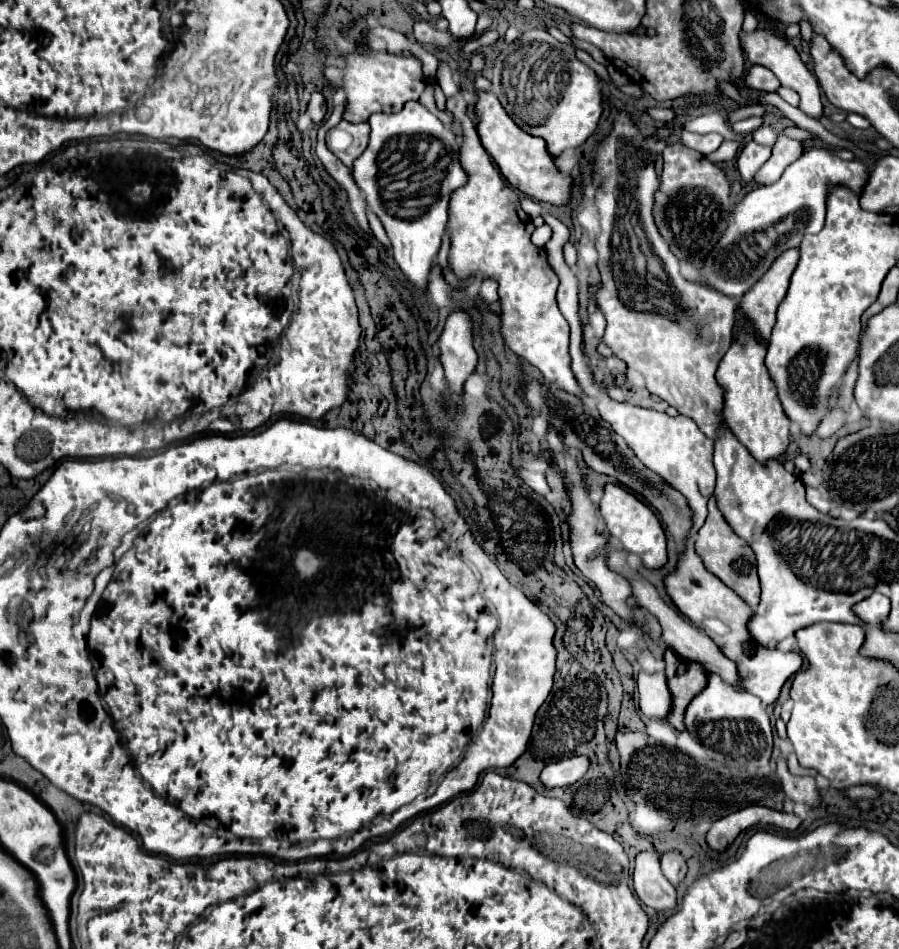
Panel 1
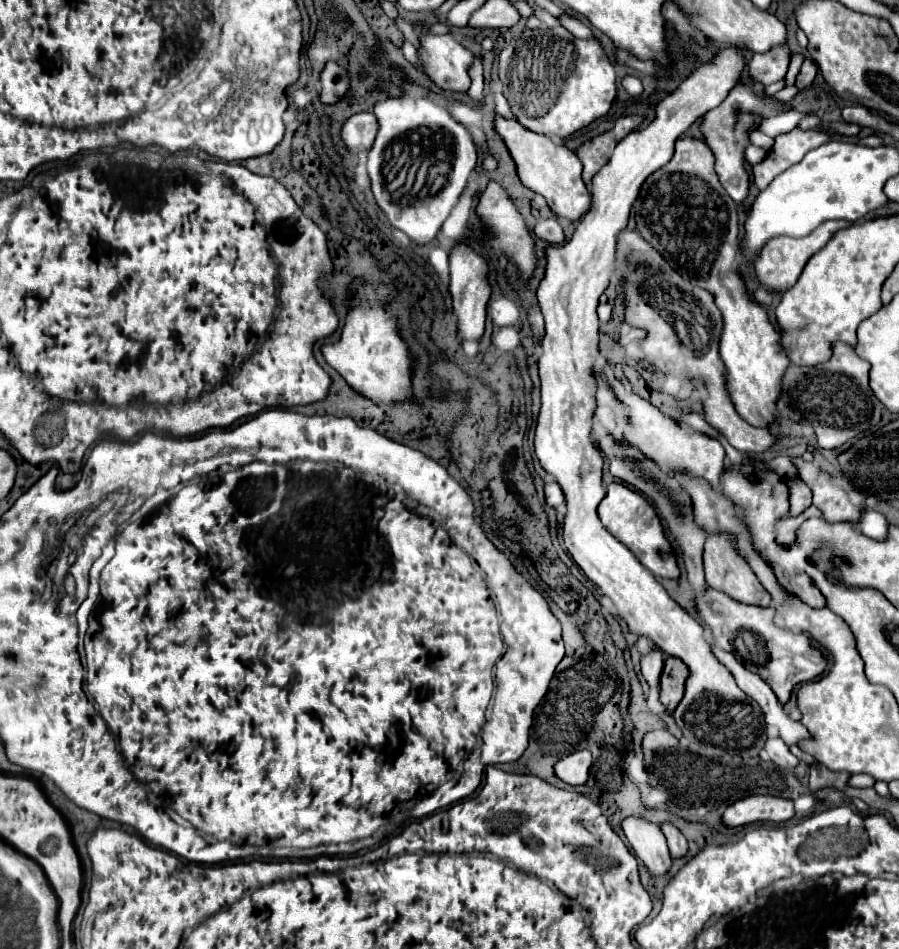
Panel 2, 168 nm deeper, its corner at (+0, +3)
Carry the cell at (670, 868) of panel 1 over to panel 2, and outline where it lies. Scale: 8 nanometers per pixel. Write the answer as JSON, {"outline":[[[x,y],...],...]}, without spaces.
{"outline":[[[662,822],[660,824],[666,840],[668,840],[668,848],[670,848],[670,856],[676,858],[676,856],[684,856],[688,852],[688,844],[686,844],[686,838],[682,836],[682,832],[670,824],[670,822]]]}

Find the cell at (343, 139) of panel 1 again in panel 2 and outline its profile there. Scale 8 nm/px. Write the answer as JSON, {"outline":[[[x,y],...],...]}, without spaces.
{"outline":[[[360,112],[346,120],[342,128],[342,140],[352,152],[358,152],[360,146],[370,148],[378,132],[378,120],[374,112]]]}

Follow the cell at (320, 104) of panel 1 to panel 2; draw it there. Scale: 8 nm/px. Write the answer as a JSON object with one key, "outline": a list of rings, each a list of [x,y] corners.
{"outline":[[[336,62],[326,64],[326,68],[320,74],[320,82],[322,82],[320,100],[324,104],[338,102],[350,90],[350,74]]]}

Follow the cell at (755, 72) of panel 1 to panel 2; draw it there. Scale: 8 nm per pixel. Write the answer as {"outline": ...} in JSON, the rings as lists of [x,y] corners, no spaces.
{"outline":[[[786,44],[774,46],[764,54],[754,54],[748,62],[748,72],[752,78],[756,78],[762,84],[772,84],[778,82],[786,76],[788,64],[790,64],[790,48]]]}

